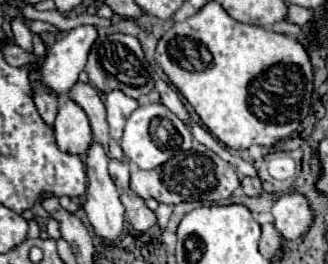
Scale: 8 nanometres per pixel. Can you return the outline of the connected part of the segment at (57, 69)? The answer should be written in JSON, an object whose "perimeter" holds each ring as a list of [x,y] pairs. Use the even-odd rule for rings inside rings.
{"perimeter":[[[93,25],[75,27],[63,39],[59,39],[45,57],[41,85],[53,91],[57,97],[69,95],[87,63],[87,55],[95,39],[97,29]]]}

